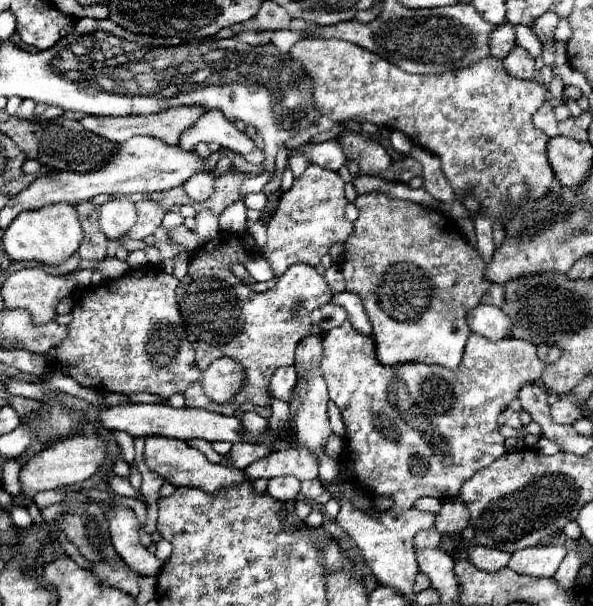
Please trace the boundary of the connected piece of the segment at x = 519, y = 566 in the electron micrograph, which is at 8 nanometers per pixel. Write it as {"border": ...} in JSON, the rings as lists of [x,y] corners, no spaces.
{"border":[[[535,545],[515,551],[509,559],[509,567],[521,575],[553,577],[565,557],[563,545]]]}

